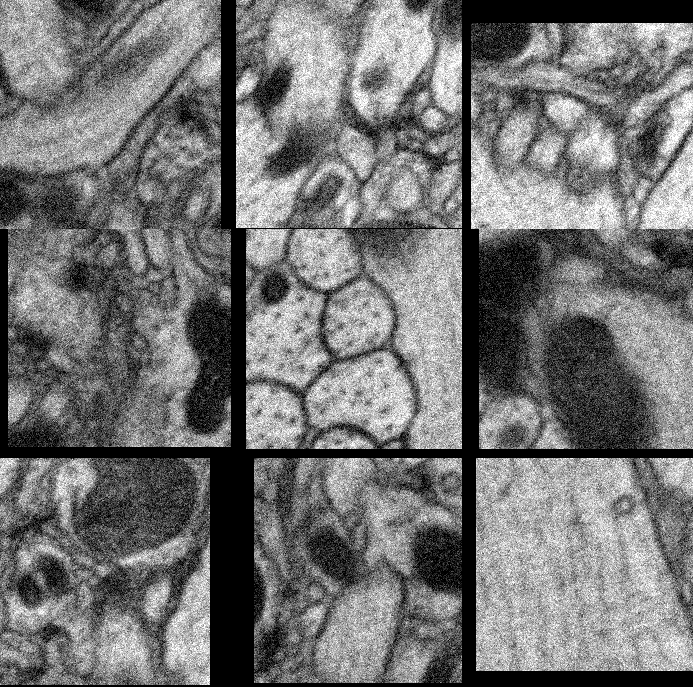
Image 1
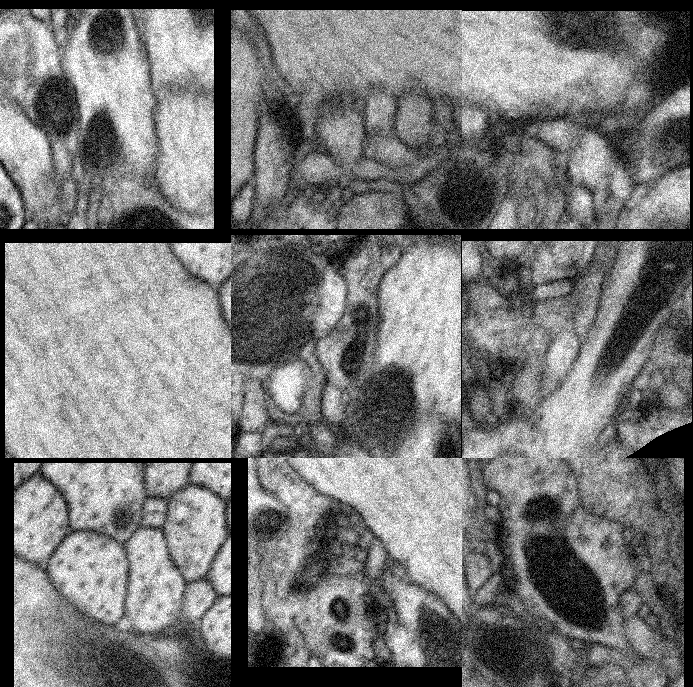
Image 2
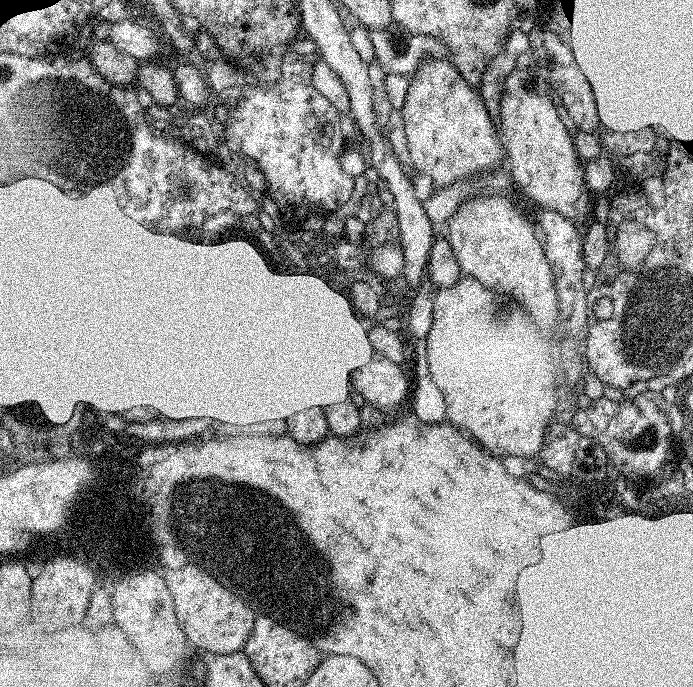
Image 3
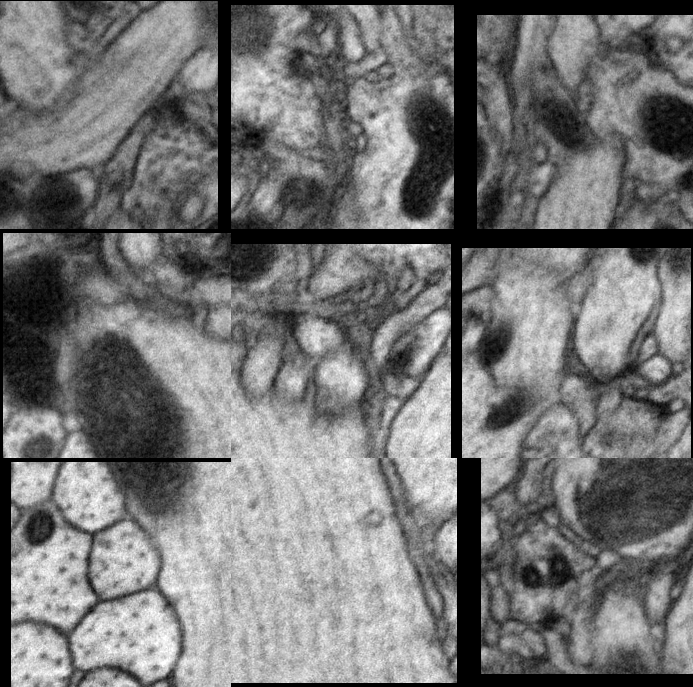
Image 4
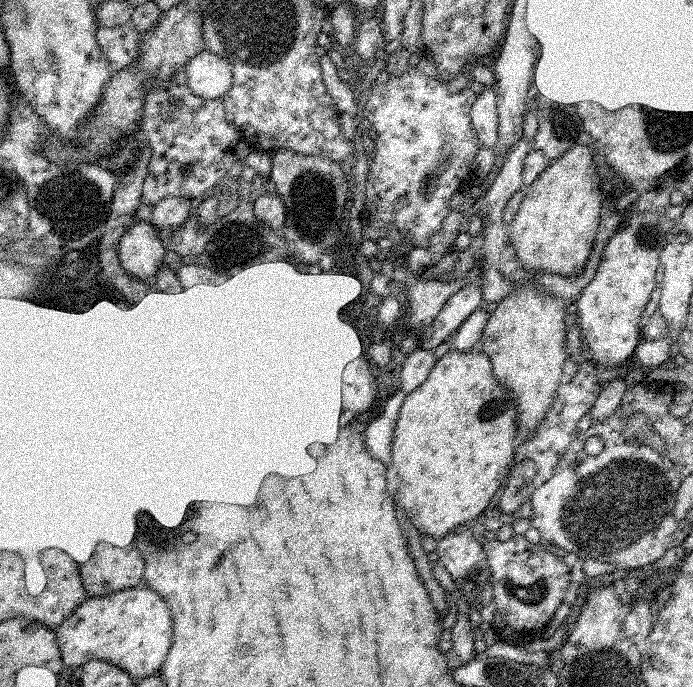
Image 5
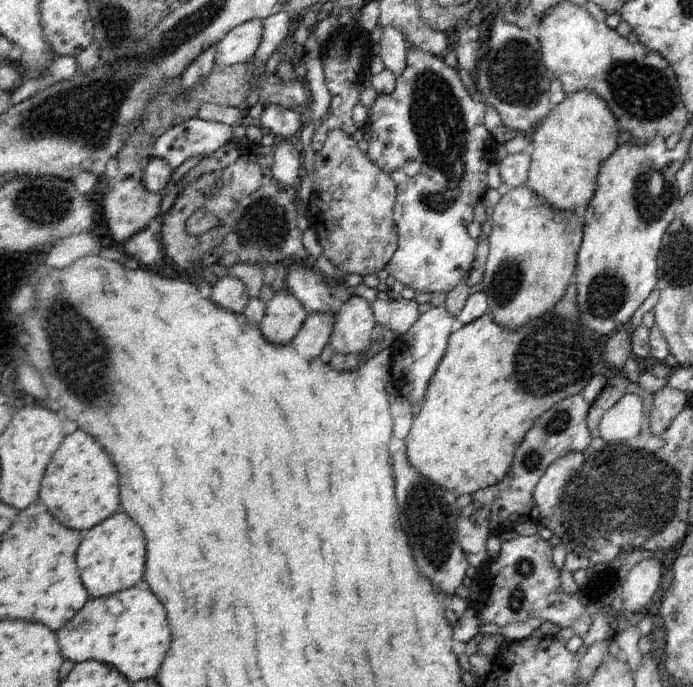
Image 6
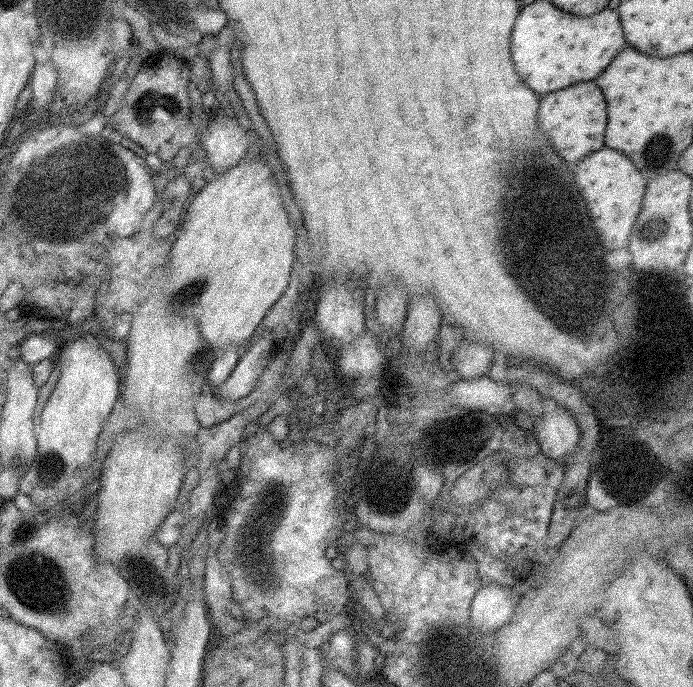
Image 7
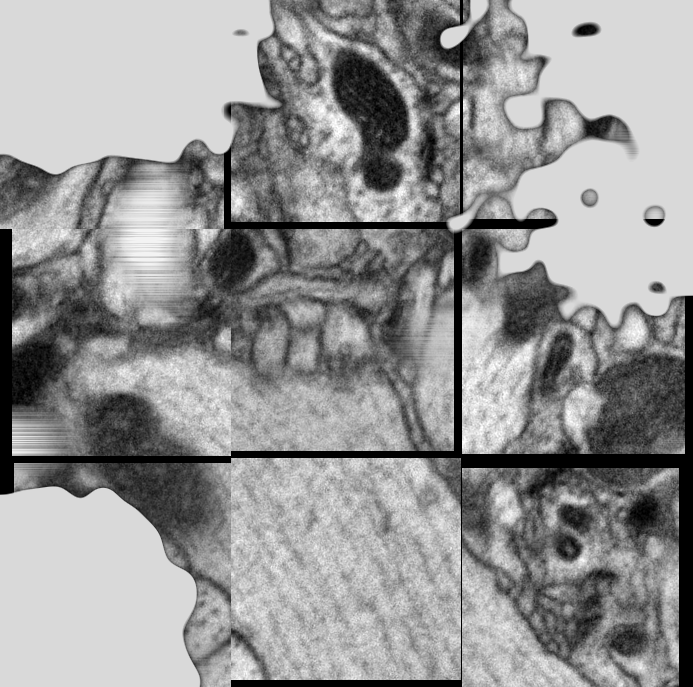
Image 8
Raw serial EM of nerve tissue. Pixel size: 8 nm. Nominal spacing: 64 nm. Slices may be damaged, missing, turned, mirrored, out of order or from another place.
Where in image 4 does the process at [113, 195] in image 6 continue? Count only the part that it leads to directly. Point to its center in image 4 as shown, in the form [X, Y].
[143, 244]

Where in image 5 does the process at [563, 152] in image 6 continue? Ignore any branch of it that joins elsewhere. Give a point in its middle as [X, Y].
[555, 233]

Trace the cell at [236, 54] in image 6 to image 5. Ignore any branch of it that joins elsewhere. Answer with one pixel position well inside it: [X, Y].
[212, 77]

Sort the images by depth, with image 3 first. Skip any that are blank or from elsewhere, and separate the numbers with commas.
3, 5, 7, 4, 1, 8, 2, 6

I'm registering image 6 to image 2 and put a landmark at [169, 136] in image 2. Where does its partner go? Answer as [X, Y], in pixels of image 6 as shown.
[587, 180]

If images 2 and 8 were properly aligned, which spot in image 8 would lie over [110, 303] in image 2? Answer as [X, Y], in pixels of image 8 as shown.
[329, 618]

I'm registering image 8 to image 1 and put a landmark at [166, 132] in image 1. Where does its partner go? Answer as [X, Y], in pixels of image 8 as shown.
[114, 200]

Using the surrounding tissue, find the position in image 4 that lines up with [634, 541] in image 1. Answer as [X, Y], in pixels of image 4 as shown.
[384, 553]

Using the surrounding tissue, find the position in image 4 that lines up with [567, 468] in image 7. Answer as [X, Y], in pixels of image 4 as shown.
[117, 211]

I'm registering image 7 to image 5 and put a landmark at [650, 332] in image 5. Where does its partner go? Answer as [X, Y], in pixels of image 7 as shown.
[44, 367]

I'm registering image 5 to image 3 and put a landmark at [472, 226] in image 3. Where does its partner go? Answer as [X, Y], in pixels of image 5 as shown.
[517, 323]

